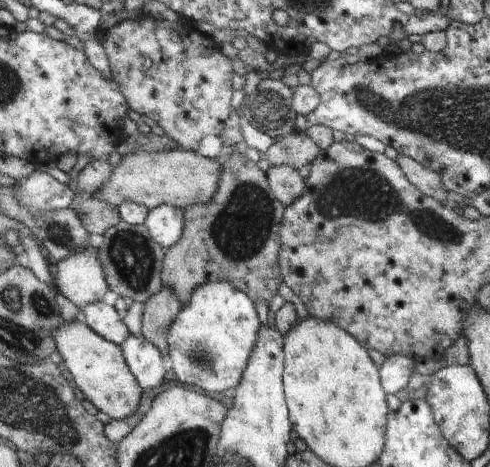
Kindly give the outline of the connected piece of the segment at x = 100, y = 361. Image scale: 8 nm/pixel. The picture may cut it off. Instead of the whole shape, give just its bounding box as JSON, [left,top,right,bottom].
[58,319,143,419]

